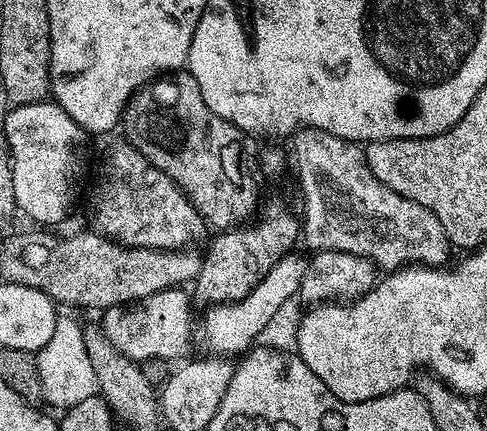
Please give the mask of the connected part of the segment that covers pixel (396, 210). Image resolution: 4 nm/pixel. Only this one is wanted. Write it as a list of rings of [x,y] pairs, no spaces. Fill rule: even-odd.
[[[302,128],[301,131],[293,137],[294,156],[298,159],[298,184],[302,187],[302,208],[306,211],[306,217],[303,215],[300,220],[300,236],[310,247],[311,253],[325,252],[347,252],[348,254],[356,254],[363,256],[373,262],[382,270],[397,270],[399,268],[409,268],[411,266],[442,266],[451,259],[450,248],[452,249],[452,241],[448,233],[444,230],[444,226],[440,224],[440,218],[430,208],[425,208],[422,204],[412,202],[406,196],[400,195],[396,190],[392,190],[380,182],[380,178],[376,178],[376,174],[372,174],[372,170],[366,161],[366,153],[353,140],[345,140],[331,132],[325,132],[319,128]]]

